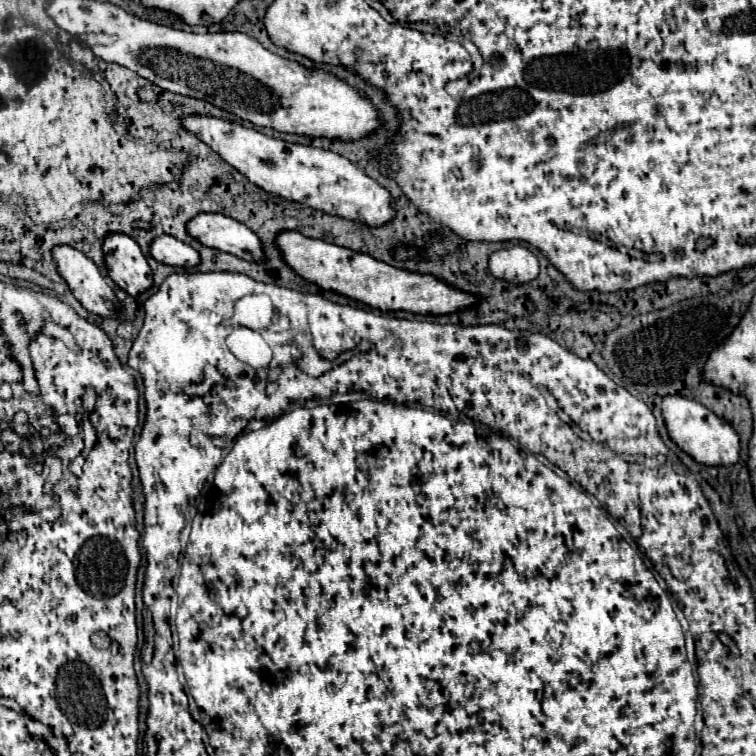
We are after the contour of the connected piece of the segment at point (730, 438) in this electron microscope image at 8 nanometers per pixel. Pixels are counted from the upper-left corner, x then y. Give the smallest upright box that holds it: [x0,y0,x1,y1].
[662,395,740,465]

